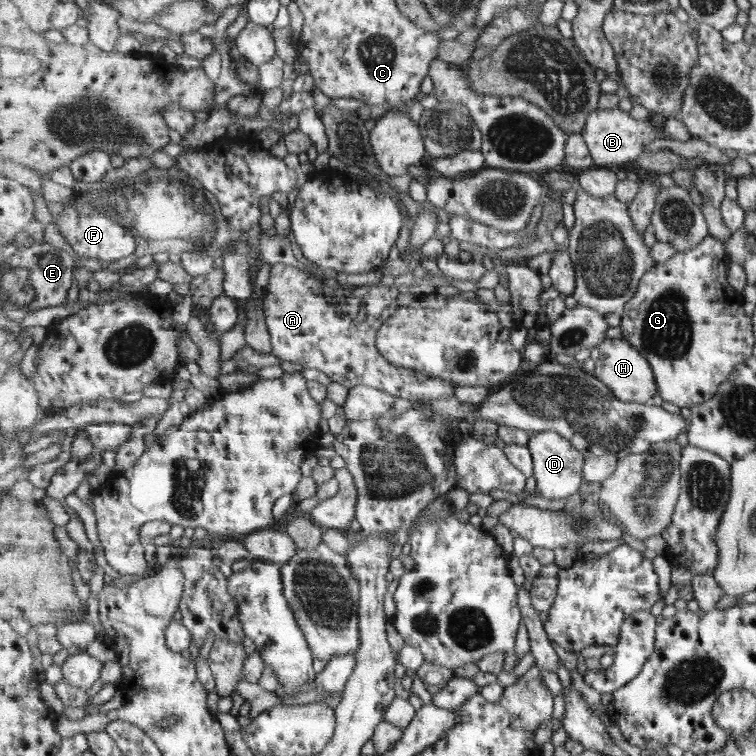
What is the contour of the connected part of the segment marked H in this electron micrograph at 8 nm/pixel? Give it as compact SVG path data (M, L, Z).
M608 338L599 346L600 356L596 360L593 375L604 381L619 400L648 404L658 393L658 384L648 358L635 348L629 340Z

